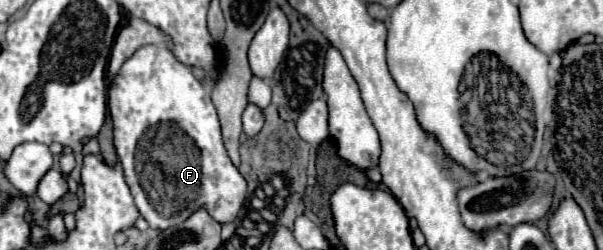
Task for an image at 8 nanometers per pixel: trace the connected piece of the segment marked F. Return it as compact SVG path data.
M145 45L123 63L109 89L109 111L113 119L115 149L125 171L125 181L135 197L141 217L151 229L169 229L185 221L199 207L209 209L211 217L219 223L237 217L247 193L247 181L225 153L217 111L209 93L193 77L191 69L177 61L167 45Z

